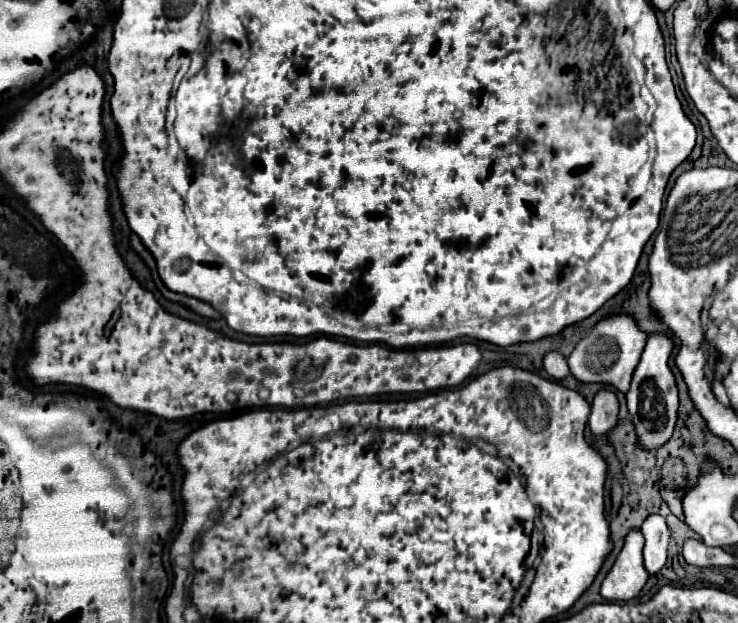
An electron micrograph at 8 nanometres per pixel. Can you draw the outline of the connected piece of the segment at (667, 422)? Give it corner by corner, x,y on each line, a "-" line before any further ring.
651,333
647,337
647,345
643,349
641,361
635,367
631,387
627,391
627,407
631,413
631,419
635,423
639,441
643,443
645,449
655,451
661,447
673,433
675,421
677,421
677,403
679,403
679,393
677,393
677,383
675,375
669,367
671,353
675,349
675,341
669,333

